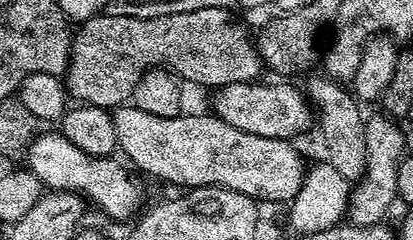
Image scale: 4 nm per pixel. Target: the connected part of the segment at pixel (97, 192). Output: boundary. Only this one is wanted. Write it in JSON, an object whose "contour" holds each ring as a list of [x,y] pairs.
{"contour":[[[37,133],[28,143],[27,158],[27,169],[35,173],[49,191],[62,190],[79,194],[91,205],[93,202],[102,213],[109,214],[107,216],[109,219],[126,220],[130,211],[138,204],[138,186],[128,175],[129,167],[123,161],[115,162],[117,159],[112,156],[106,158],[90,156],[82,152],[82,148],[74,148],[74,144],[70,144],[70,140],[66,140],[64,134]]]}

